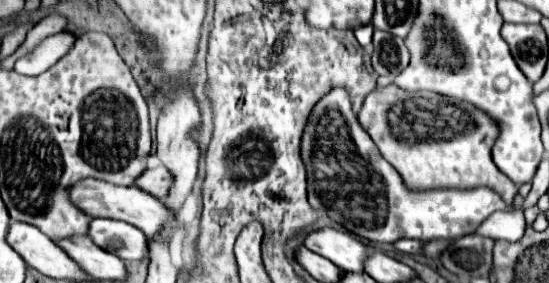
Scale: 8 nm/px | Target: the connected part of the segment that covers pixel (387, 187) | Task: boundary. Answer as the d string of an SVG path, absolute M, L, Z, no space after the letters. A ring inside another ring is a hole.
M334 89L316 105L312 117L308 119L304 137L302 137L302 161L308 171L308 201L320 213L326 213L330 219L346 227L350 233L356 233L374 243L394 243L398 239L452 239L472 233L488 215L494 211L508 211L504 201L486 187L458 191L458 189L434 189L428 193L412 193L400 181L396 169L382 159L374 141L364 133L356 115L352 113L350 97L344 89Z

